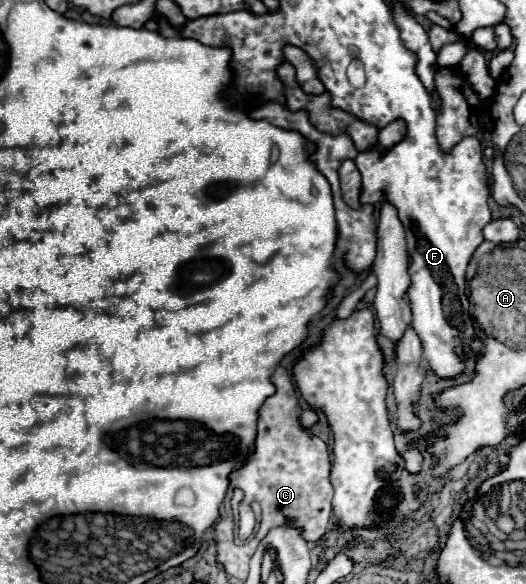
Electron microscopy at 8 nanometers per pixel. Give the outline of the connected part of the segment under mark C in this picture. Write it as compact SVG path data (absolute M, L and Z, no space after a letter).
M277 367L277 371L273 373L273 383L277 387L277 393L263 403L259 415L259 433L255 443L257 451L247 459L245 467L233 473L231 489L245 489L245 495L249 499L257 499L261 503L263 537L269 529L287 525L295 527L305 541L319 543L331 525L333 485L329 483L329 447L325 441L301 427L297 411L299 401L291 373L283 367Z

